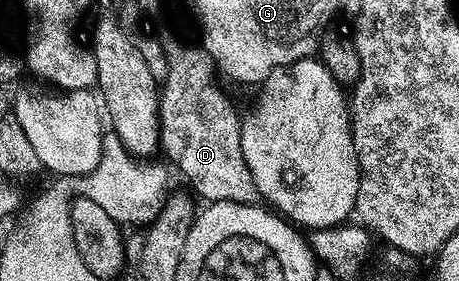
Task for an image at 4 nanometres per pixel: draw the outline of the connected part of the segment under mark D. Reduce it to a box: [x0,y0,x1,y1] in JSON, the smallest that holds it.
[158,29,260,205]

